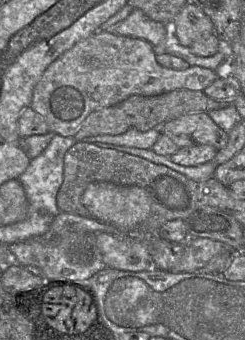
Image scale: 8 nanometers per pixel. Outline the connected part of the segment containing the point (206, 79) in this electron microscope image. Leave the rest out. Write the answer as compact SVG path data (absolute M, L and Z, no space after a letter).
M99 30L77 42L47 67L34 87L30 106L44 119L50 132L74 137L85 118L95 110L113 106L133 95L157 96L179 89L203 91L219 77L214 70L200 66L190 66L184 70L168 69L161 66L156 57L154 47L143 39Z

